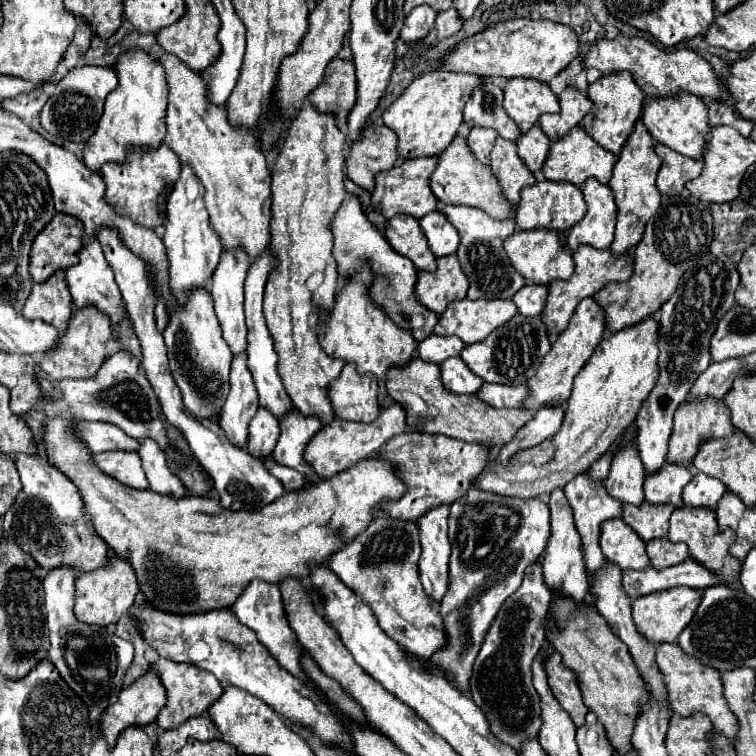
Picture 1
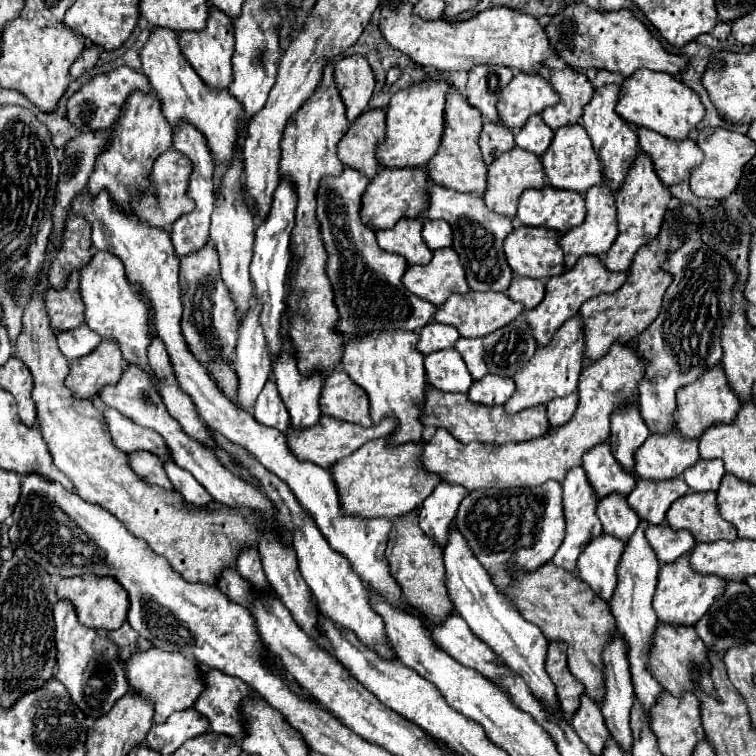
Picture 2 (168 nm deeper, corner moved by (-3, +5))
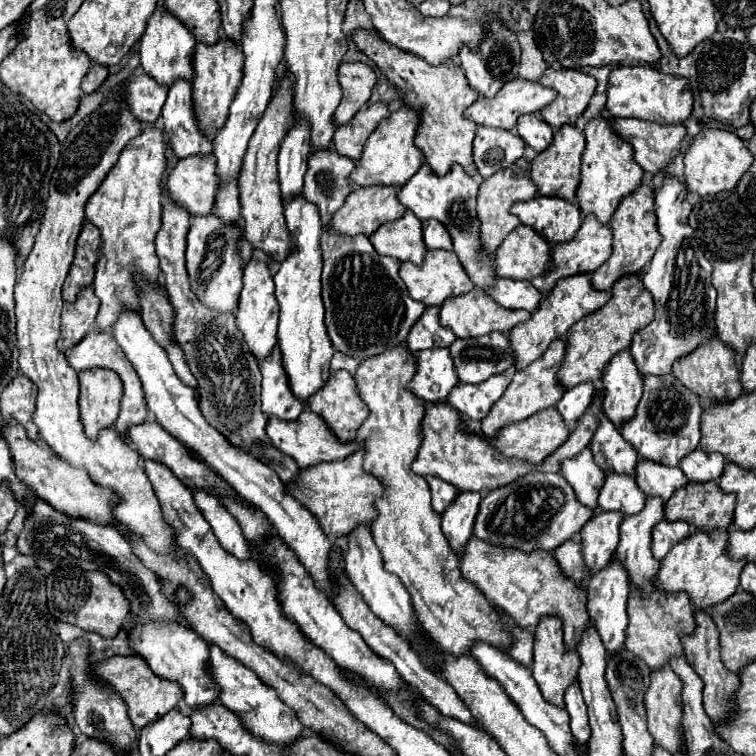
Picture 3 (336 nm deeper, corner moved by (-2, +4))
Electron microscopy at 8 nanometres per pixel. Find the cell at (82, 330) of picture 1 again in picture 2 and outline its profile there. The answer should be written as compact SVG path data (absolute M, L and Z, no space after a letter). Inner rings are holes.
M102 337L98 347L70 361L70 371L66 377L66 387L74 391L76 397L90 399L102 387L102 383L116 383L122 375L122 355L114 339Z

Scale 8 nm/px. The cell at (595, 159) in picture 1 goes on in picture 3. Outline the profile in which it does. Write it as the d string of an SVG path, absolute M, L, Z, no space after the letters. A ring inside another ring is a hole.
M561 126L555 130L553 142L547 150L539 152L535 160L531 162L531 182L537 186L537 192L541 196L555 196L571 202L575 198L577 186L579 186L579 170L581 170L581 154L585 148L585 136L575 126Z

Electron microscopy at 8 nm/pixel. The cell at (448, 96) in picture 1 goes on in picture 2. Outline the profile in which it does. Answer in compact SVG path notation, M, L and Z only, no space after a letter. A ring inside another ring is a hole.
M424 79L408 89L398 91L386 109L386 141L378 145L378 159L386 167L420 167L438 151L444 131L444 103L452 81Z

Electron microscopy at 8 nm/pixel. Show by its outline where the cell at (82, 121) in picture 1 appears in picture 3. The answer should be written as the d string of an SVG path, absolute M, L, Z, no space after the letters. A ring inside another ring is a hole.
M141 74L141 76L131 76L125 82L125 96L127 102L133 110L133 114L143 120L145 124L153 124L161 116L161 108L167 98L167 86L157 84L151 76Z

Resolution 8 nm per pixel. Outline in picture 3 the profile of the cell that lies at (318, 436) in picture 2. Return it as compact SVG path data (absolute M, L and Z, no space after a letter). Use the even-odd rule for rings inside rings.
M311 410L301 412L301 416L297 420L279 420L277 416L269 416L267 420L267 436L271 440L271 444L283 452L285 456L293 458L297 462L299 468L307 468L307 466L315 466L319 462L335 462L335 460L343 460L343 456L349 456L355 452L355 444L341 444L333 432L329 430L329 426L325 424L325 420L321 416L317 416Z

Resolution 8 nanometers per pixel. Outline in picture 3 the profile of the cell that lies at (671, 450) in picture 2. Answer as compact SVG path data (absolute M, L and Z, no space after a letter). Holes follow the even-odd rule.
M673 372L667 376L643 376L643 396L631 420L621 424L621 434L627 442L635 446L641 458L677 466L683 456L693 452L699 446L699 418L701 418L701 402L695 392L685 388Z

